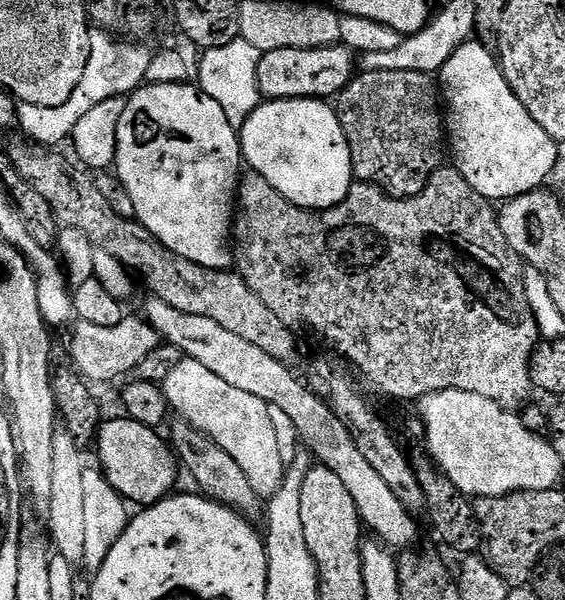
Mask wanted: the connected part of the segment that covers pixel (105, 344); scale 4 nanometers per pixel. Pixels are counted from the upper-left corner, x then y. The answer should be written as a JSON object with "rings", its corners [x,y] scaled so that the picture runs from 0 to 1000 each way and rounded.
{"rings":[[[221,527],[202,545],[175,545],[159,537],[138,535],[127,550],[129,565],[122,570],[122,590],[129,595],[126,603],[135,620],[158,640],[200,637],[219,623],[234,625],[246,600],[253,600],[253,593],[260,593],[260,587],[281,573],[274,547],[267,547],[267,540],[250,527]]]}

